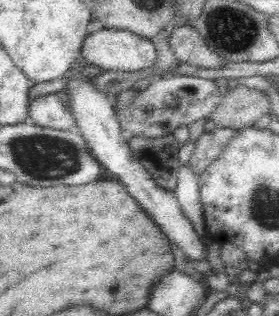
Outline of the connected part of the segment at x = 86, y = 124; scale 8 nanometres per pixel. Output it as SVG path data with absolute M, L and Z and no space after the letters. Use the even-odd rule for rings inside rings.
M75 76L68 80L65 85L72 97L72 112L77 125L77 131L86 139L91 154L104 166L115 179L122 182L129 193L140 202L140 206L156 220L158 226L162 226L164 234L172 240L172 244L182 250L183 255L190 262L202 262L207 260L209 247L204 242L204 236L198 233L192 225L191 219L182 211L176 193L162 189L147 172L147 169L139 164L126 145L121 135L118 121L114 116L114 107L108 99L107 94L97 91L89 82L86 76Z

